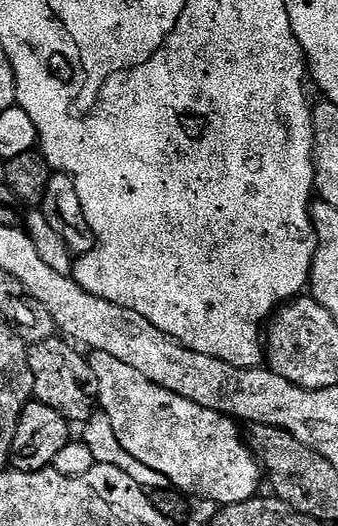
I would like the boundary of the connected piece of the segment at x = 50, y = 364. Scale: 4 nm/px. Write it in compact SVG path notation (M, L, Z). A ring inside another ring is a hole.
M59 336L34 343L27 351L29 368L35 381L34 397L49 408L61 412L61 416L71 424L85 423L96 414L99 405L97 380L93 376L93 368L90 361L84 355L82 358L78 352L80 353L70 341Z

